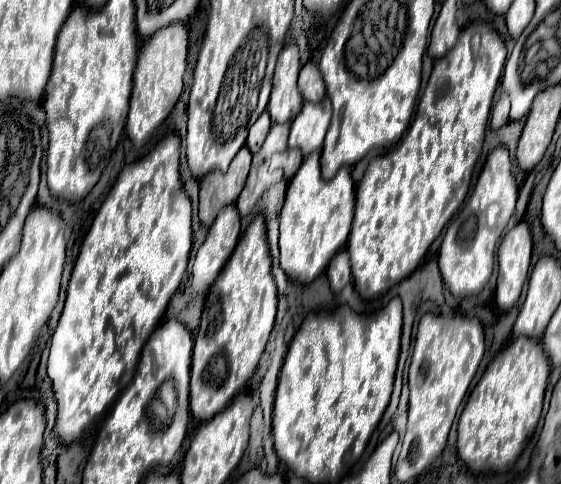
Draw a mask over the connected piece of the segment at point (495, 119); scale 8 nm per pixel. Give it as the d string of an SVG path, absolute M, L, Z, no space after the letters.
M500 94L498 102L494 104L492 114L490 114L490 128L492 130L498 130L500 126L504 126L510 120L508 118L508 110L510 110L510 96L508 94Z

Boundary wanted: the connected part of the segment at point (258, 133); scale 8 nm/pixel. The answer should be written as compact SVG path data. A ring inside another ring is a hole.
M264 110L264 112L258 116L258 120L252 124L250 132L248 132L246 146L250 148L250 152L258 152L258 150L260 150L260 146L264 144L264 138L266 138L266 134L268 134L268 130L270 130L270 126L272 126L270 114Z

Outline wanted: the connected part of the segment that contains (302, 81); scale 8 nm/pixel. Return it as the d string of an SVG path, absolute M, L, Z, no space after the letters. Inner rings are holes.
M308 60L302 70L300 70L300 78L298 78L298 88L302 92L302 98L308 102L316 102L324 98L324 80L320 76L318 64Z

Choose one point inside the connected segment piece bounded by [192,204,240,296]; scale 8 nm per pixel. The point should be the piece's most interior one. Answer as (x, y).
(223, 234)

